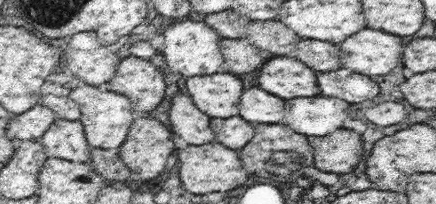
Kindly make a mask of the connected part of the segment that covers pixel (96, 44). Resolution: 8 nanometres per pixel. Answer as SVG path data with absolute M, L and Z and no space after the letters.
M79 32L67 40L62 58L66 72L80 79L83 84L94 87L114 78L121 59L108 51L95 33Z

